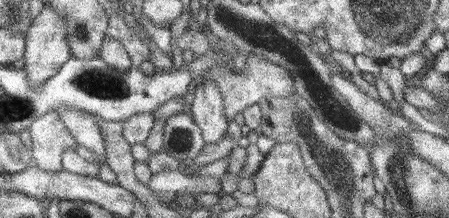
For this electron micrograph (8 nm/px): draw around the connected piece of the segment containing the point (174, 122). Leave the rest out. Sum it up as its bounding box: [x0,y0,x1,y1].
[162,110,205,161]

